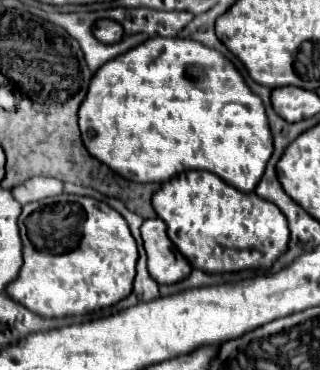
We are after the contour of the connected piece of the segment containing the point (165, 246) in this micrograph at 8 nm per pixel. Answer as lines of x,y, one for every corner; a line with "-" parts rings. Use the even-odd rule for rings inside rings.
146,219
142,225
142,239
148,255
148,271
156,283
172,285
190,275
192,267
174,243
170,243
162,219

